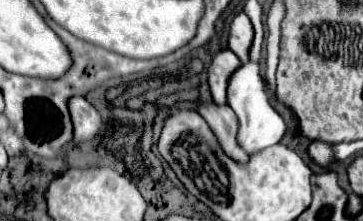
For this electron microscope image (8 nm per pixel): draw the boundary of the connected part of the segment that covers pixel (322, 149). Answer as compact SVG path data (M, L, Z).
M313 141L309 145L309 155L319 165L329 165L329 161L333 159L333 151L331 151L331 145L329 143L317 143L317 141Z

